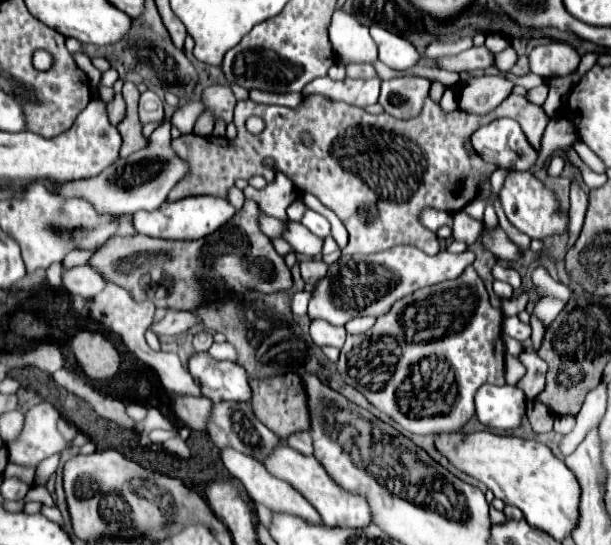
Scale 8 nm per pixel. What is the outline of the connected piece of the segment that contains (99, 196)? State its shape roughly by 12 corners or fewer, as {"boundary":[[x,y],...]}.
{"boundary":[[171,124],[95,178],[51,182],[97,212],[155,210],[189,172]]}

